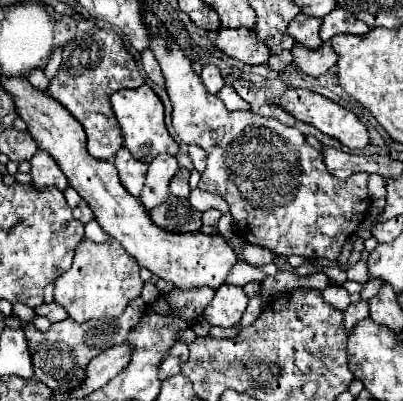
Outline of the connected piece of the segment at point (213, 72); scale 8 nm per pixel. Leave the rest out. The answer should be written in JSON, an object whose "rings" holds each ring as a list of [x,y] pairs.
{"rings":[[[206,64],[204,70],[202,70],[202,74],[200,74],[200,78],[206,84],[208,92],[212,92],[212,94],[218,94],[218,90],[224,86],[224,80],[220,76],[220,70],[214,64]]]}

